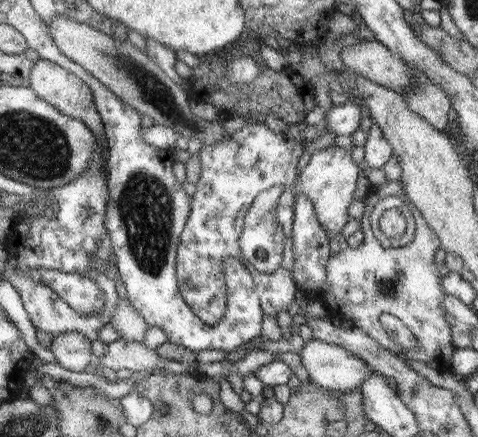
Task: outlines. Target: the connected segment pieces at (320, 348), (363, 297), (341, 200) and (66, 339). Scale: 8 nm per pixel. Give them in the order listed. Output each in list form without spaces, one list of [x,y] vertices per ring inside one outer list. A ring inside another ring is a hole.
[[[306,340],[300,358],[312,383],[338,395],[360,388],[364,380],[374,374],[374,370],[354,354],[322,340]]]
[[[386,181],[386,184],[378,188],[370,186],[365,196],[364,214],[359,220],[359,228],[364,233],[362,244],[358,248],[346,247],[328,259],[326,280],[330,294],[338,303],[340,314],[348,322],[352,322],[354,327],[368,334],[378,345],[395,356],[402,349],[388,336],[379,319],[382,314],[398,318],[414,334],[418,341],[418,353],[424,355],[402,354],[398,358],[424,362],[428,367],[444,373],[444,370],[450,370],[450,358],[456,349],[452,340],[452,326],[446,322],[446,310],[443,306],[446,295],[441,283],[443,275],[435,265],[435,252],[441,242],[419,211],[414,218],[420,218],[420,222],[415,226],[415,235],[410,244],[400,248],[384,248],[370,228],[370,213],[374,205],[386,196],[407,200],[401,181]]]
[[[338,145],[331,146],[310,155],[308,164],[291,187],[294,192],[300,191],[312,201],[316,218],[330,238],[340,233],[350,220],[348,209],[353,203],[353,194],[360,170],[360,164],[352,159],[350,149]]]
[[[80,332],[58,334],[49,348],[54,353],[57,364],[66,370],[84,373],[88,366],[96,366],[91,341]]]

